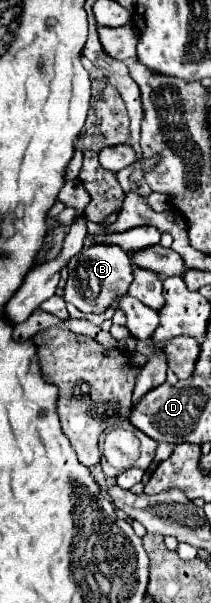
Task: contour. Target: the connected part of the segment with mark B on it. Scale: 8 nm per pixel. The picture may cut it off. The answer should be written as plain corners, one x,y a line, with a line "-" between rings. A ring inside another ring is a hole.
88,246
78,256
68,262
68,282
64,288
64,300
74,304
84,314
100,314
110,306
116,306
116,300
128,292
132,284
130,258
118,246

